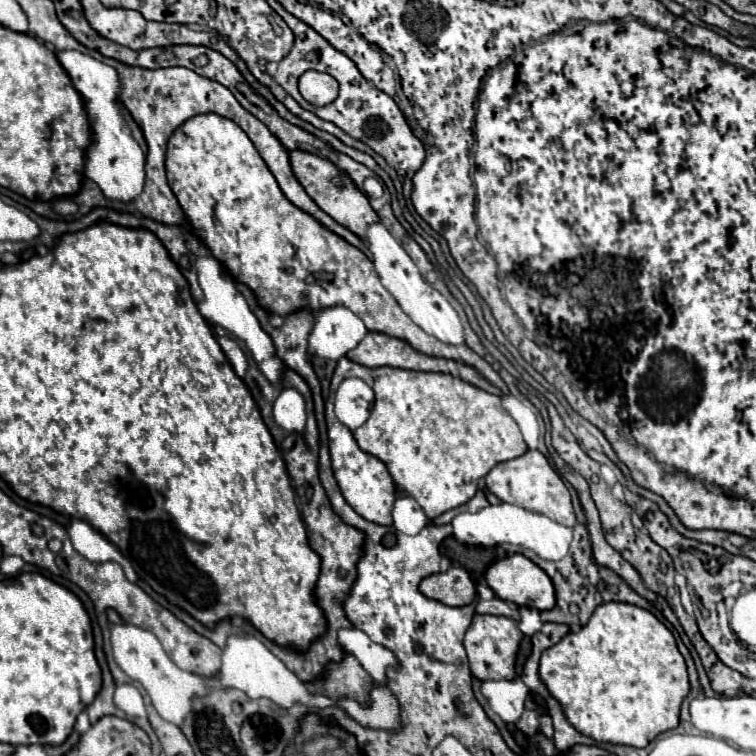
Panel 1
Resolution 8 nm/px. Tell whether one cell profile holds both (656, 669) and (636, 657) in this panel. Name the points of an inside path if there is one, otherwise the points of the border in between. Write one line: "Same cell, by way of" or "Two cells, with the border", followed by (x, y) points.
Same cell, by way of (643, 669)

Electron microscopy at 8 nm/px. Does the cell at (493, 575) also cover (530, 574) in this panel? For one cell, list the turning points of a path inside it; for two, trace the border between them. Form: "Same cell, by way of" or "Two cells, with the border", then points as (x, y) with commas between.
Same cell, by way of (511, 572)

